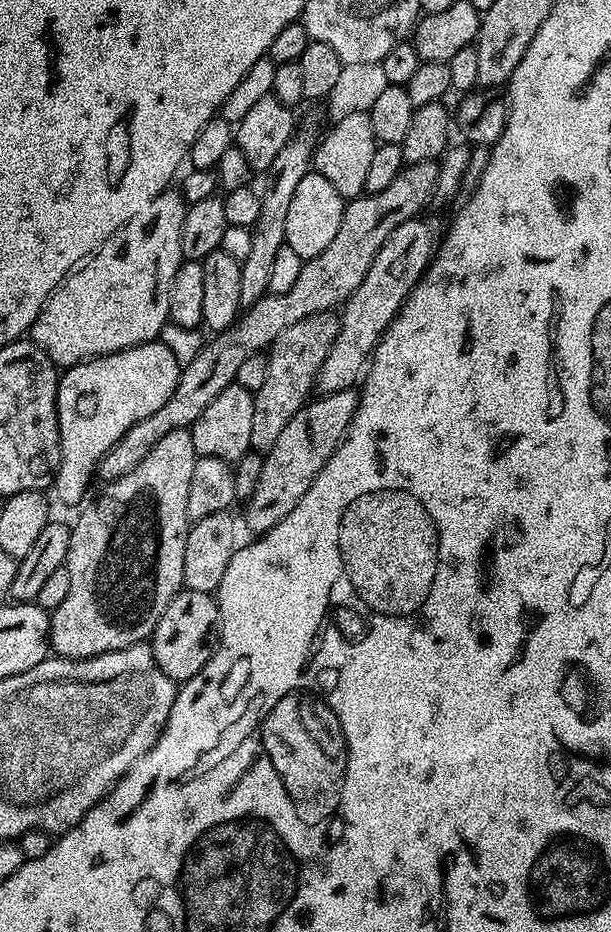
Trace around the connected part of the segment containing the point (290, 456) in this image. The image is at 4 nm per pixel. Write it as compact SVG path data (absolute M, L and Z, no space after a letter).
M351 388L329 392L319 398L309 399L298 410L298 414L294 414L294 418L286 422L286 430L278 434L278 442L274 442L274 446L264 456L262 474L258 474L258 486L254 486L254 494L250 494L243 505L243 527L245 524L252 534L269 532L271 528L278 526L278 522L282 522L282 518L286 518L286 514L294 510L294 506L298 506L298 502L302 502L302 494L310 490L322 466L326 466L336 447L344 441L359 401L359 391Z

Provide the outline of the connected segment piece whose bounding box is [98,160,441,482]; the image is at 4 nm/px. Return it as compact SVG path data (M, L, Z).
M434 160L418 162L404 167L386 186L386 190L370 192L363 196L349 200L344 205L342 214L342 226L338 226L338 234L330 241L330 246L322 250L314 258L305 260L302 266L302 274L298 274L294 286L286 290L286 294L274 294L258 298L249 308L243 309L242 315L236 323L226 332L213 335L203 345L193 361L181 367L180 377L174 386L174 394L168 399L159 410L154 410L150 418L142 418L100 460L98 476L101 481L111 482L117 480L122 474L128 474L158 446L166 434L174 434L174 430L183 428L191 429L198 418L202 418L206 406L226 390L226 386L236 383L238 366L246 362L256 352L264 352L271 349L272 343L294 322L302 322L302 318L310 318L310 314L319 312L330 312L339 309L347 300L352 297L354 290L362 286L362 278L366 278L366 270L370 270L370 264L382 250L386 238L398 230L407 220L415 220L421 215L420 211L432 200L436 192L436 183L440 180L441 165Z

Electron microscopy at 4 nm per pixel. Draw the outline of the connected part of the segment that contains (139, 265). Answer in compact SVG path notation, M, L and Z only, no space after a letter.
M165 190L160 192L154 198L154 202L150 202L150 206L146 206L138 214L134 214L134 218L130 218L128 223L120 229L119 233L111 236L105 244L91 258L84 261L79 268L73 271L72 275L52 293L51 298L46 301L44 308L38 314L38 318L32 323L30 329L30 339L32 343L37 344L43 352L52 359L52 363L57 369L63 370L72 368L75 364L82 363L83 360L92 360L96 356L108 356L111 352L121 352L127 348L133 348L139 344L153 343L159 337L160 331L164 324L169 323L168 311L170 310L170 282L174 282L174 274L180 269L182 263L182 230L184 226L184 216L186 209L186 201L179 191Z

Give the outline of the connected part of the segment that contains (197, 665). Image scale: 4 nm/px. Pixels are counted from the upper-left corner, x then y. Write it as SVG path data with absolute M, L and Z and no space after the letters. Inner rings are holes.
M184 588L172 599L170 606L158 618L158 626L152 631L150 647L158 670L171 680L183 682L194 678L206 662L216 653L220 642L220 607L211 592L199 592Z

